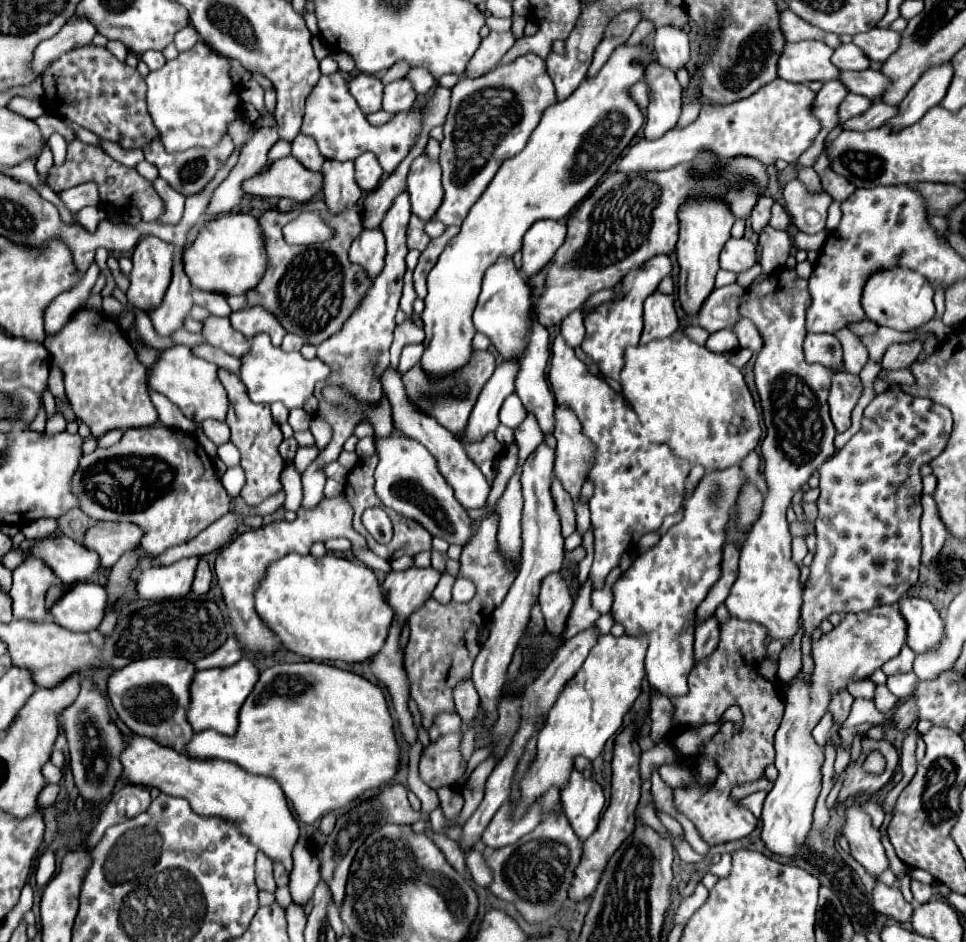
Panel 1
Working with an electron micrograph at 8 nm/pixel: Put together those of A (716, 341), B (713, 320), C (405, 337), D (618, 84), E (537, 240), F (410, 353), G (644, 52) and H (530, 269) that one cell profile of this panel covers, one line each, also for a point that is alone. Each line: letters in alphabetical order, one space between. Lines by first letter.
A
B
C
D G
E H
F

